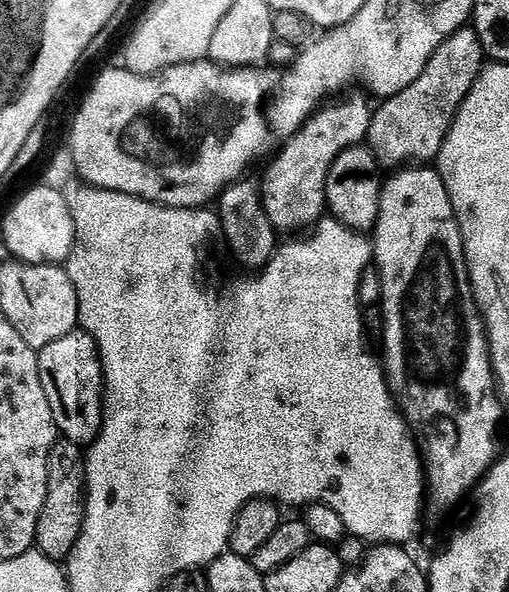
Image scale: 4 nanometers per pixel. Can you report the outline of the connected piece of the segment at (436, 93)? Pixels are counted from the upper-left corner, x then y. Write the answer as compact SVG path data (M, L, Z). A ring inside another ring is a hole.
M475 27L460 28L438 46L427 70L413 84L406 86L406 90L397 96L387 97L381 103L384 105L373 111L366 144L385 169L424 166L439 157L454 118L462 102L466 102L466 94L470 94L470 86L474 86L485 63L486 53Z

